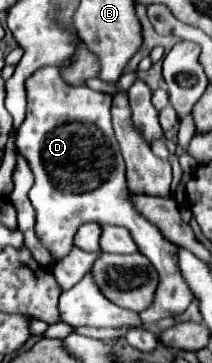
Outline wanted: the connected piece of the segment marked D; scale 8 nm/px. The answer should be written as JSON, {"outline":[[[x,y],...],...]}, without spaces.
{"outline":[[[42,67],[36,71],[26,81],[26,91],[28,109],[26,119],[18,129],[16,145],[34,173],[30,199],[36,207],[36,233],[40,241],[56,259],[62,259],[72,249],[72,239],[80,225],[100,221],[126,227],[132,233],[140,253],[150,259],[160,275],[156,299],[152,307],[140,315],[142,329],[160,333],[160,323],[184,313],[194,297],[178,271],[176,247],[160,235],[156,225],[148,223],[148,219],[136,211],[130,199],[132,193],[126,185],[124,159],[110,123],[112,97],[84,85],[68,85],[58,67]]]}

